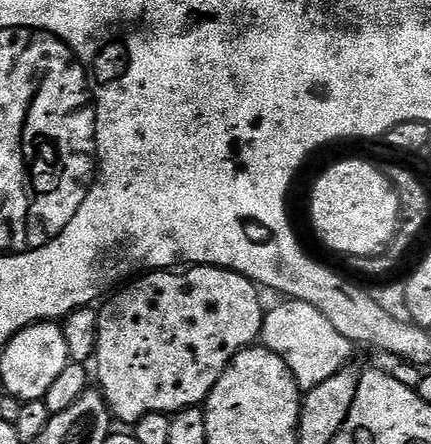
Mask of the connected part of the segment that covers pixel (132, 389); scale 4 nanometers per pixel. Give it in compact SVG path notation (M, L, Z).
M189 266L180 272L173 268L154 270L152 272L142 273L136 280L122 285L120 289L108 299L110 302L107 303L105 307L100 307L100 309L97 310L98 330L95 363L97 362L98 383L96 382L96 385L105 398L105 403L109 405L110 415L112 415L116 421L118 418L121 422L136 424L140 418L148 414L168 414L172 416L179 410L200 407L202 403L204 403L205 397L211 392L211 388L215 388L219 376L223 376L227 364L233 357L235 357L240 350L248 350L250 346L258 341L261 333L261 322L265 318L265 310L263 309L263 305L261 306L260 293L262 294L262 291L259 289L257 283L252 282L247 276L243 276L234 270L224 270L218 266Z

